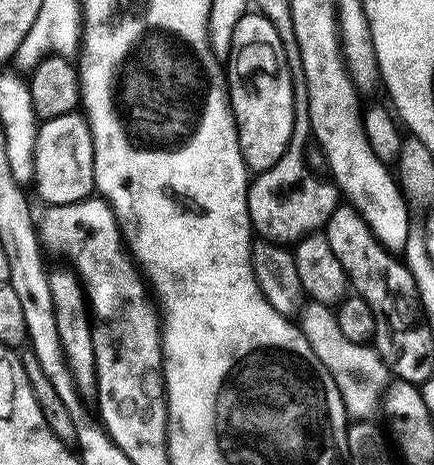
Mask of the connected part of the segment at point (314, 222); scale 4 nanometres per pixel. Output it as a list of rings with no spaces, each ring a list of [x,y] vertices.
[[[308,91],[294,95],[294,128],[286,151],[266,171],[259,171],[249,184],[246,200],[250,210],[250,225],[259,240],[279,245],[297,245],[307,235],[321,232],[332,213],[340,205],[340,192],[333,182],[317,179],[306,164],[302,146],[312,139]]]

